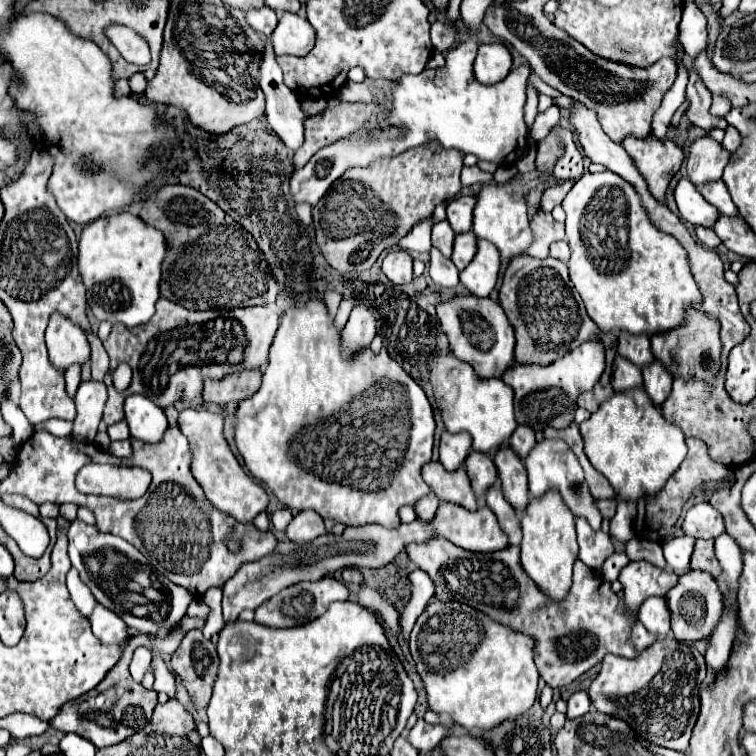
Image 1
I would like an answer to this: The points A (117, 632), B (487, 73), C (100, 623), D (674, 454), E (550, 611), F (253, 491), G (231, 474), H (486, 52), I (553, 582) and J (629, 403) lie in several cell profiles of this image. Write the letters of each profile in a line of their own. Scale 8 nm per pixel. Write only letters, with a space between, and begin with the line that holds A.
A C
B H
D J
E
F G
I

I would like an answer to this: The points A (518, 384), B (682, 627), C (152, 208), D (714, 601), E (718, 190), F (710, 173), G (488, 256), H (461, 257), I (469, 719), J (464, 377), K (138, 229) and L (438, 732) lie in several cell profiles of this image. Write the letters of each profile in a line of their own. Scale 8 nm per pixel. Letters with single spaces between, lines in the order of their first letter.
A
B D
C
E
F
G
H
I
J
K
L

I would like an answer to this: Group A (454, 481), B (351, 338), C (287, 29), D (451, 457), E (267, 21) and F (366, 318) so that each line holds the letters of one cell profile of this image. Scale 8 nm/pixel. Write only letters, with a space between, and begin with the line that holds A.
A
B F
C
D
E

